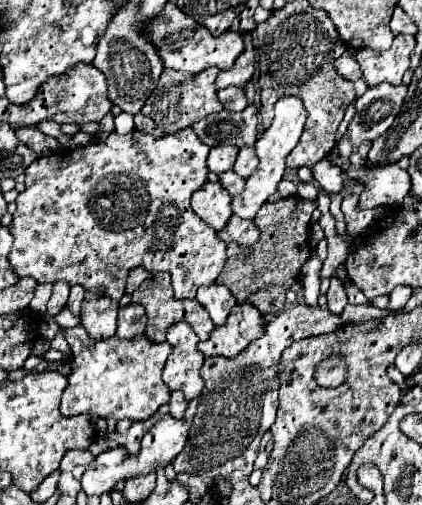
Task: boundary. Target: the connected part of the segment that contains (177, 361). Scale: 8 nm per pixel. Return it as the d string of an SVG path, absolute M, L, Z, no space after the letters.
M176 323L168 329L166 341L174 347L162 372L162 380L170 391L180 389L188 401L200 395L204 381L200 379L200 367L204 355L198 351L198 337L188 323Z

